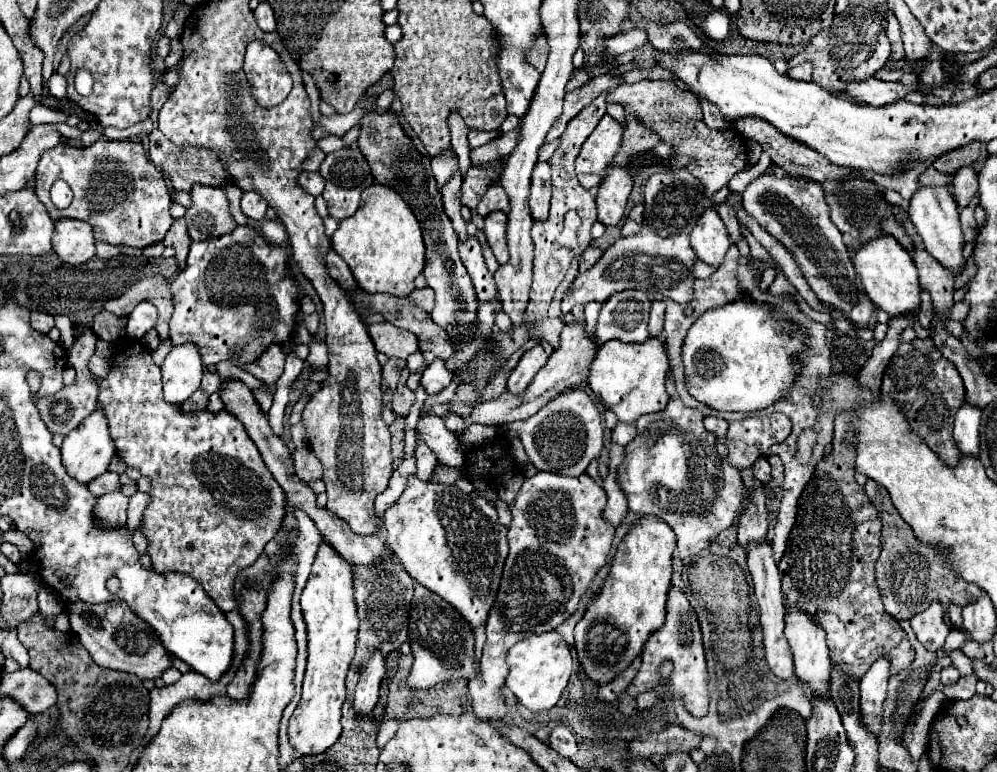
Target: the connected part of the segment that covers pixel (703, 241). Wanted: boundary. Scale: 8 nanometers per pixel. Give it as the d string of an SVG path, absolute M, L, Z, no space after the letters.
M707 208L699 216L691 232L691 246L697 252L699 260L711 266L719 266L723 262L723 256L727 254L727 248L731 246L731 238L723 220L713 208Z

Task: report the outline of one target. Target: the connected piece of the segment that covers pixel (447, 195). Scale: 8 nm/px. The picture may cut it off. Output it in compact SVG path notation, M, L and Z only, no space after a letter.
M457 170L455 176L451 176L451 180L445 184L445 188L441 190L441 196L443 196L443 208L445 208L445 214L449 216L449 220L453 222L453 228L459 236L467 236L467 228L465 228L465 220L461 216L461 202L459 202L459 196L461 196L461 182L463 182L463 176L461 172Z

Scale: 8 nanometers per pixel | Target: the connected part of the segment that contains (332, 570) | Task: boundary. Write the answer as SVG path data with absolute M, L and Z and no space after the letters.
M327 542L321 544L311 576L301 592L301 608L307 622L309 658L303 680L303 696L289 720L289 744L297 756L321 754L341 736L341 704L345 700L345 676L355 654L357 610L353 600L353 566L347 564Z

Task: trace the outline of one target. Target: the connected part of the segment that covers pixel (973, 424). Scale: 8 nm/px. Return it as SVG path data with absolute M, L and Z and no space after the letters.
M965 404L959 408L955 416L955 430L953 438L959 446L963 456L977 456L979 454L979 422L981 422L981 410L973 404Z

